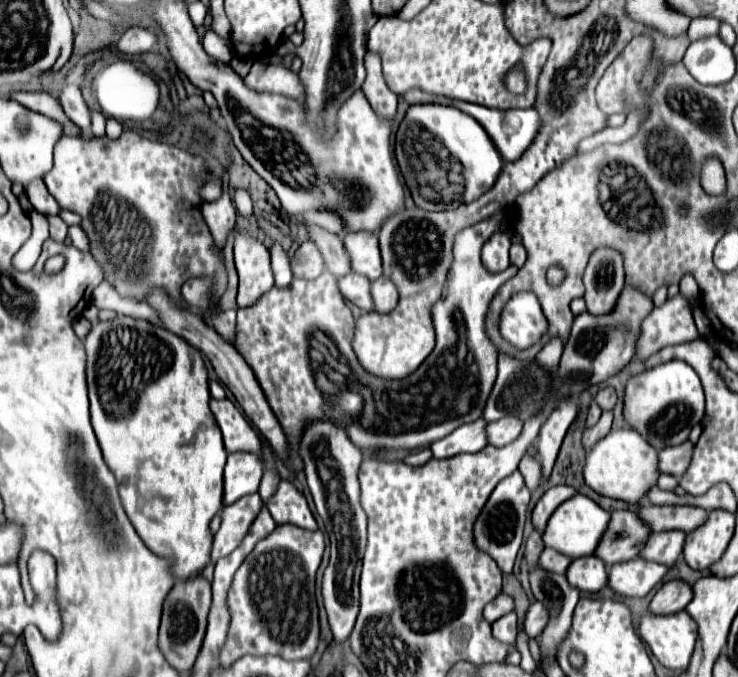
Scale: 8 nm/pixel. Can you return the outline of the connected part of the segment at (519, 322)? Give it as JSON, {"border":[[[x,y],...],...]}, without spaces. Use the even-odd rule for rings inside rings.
{"border":[[[519,293],[511,297],[505,307],[505,339],[519,349],[525,349],[539,341],[547,331],[545,315],[533,293]]]}

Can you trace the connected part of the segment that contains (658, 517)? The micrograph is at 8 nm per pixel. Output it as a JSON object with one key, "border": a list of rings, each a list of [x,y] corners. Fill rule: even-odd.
{"border":[[[641,505],[637,509],[639,519],[651,531],[667,531],[667,529],[681,529],[685,533],[693,531],[707,519],[707,511],[701,507],[657,507],[657,505]]]}

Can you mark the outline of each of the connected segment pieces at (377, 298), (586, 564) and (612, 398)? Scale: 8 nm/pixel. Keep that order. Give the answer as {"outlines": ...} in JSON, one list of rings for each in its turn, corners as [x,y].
{"outlines":[[[[379,277],[371,283],[371,297],[373,297],[373,305],[375,305],[377,313],[393,311],[399,301],[399,293],[397,293],[395,285],[385,277]]],[[[595,555],[573,559],[565,573],[571,587],[587,593],[595,593],[607,585],[607,569],[601,559]]],[[[603,387],[599,389],[599,393],[595,395],[595,403],[599,403],[601,411],[611,411],[617,403],[617,393],[613,387]]]]}

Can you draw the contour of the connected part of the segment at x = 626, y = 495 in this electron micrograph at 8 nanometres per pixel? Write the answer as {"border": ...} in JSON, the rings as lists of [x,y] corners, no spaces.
{"border":[[[617,429],[601,439],[589,453],[585,463],[585,483],[599,495],[621,499],[627,503],[639,503],[647,491],[657,485],[659,477],[659,457],[657,451],[635,431]]]}

